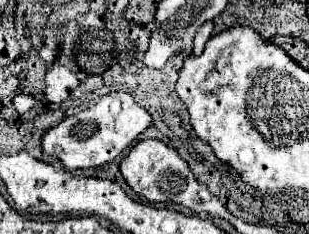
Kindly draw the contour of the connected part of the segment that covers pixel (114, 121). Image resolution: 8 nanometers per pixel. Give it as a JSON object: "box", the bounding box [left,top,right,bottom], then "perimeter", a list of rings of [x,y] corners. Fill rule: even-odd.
{"box":[43,93,151,171],"perimeter":[[[109,93],[101,97],[95,107],[67,117],[59,125],[51,127],[43,135],[43,151],[61,159],[69,171],[101,167],[121,155],[121,151],[129,147],[145,129],[149,129],[151,123],[151,115],[137,103],[131,103],[129,93]]]}

